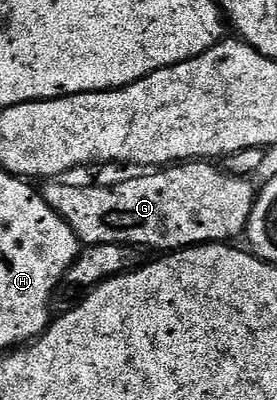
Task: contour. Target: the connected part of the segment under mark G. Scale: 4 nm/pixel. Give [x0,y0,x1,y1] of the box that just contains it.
[41,162,257,254]

